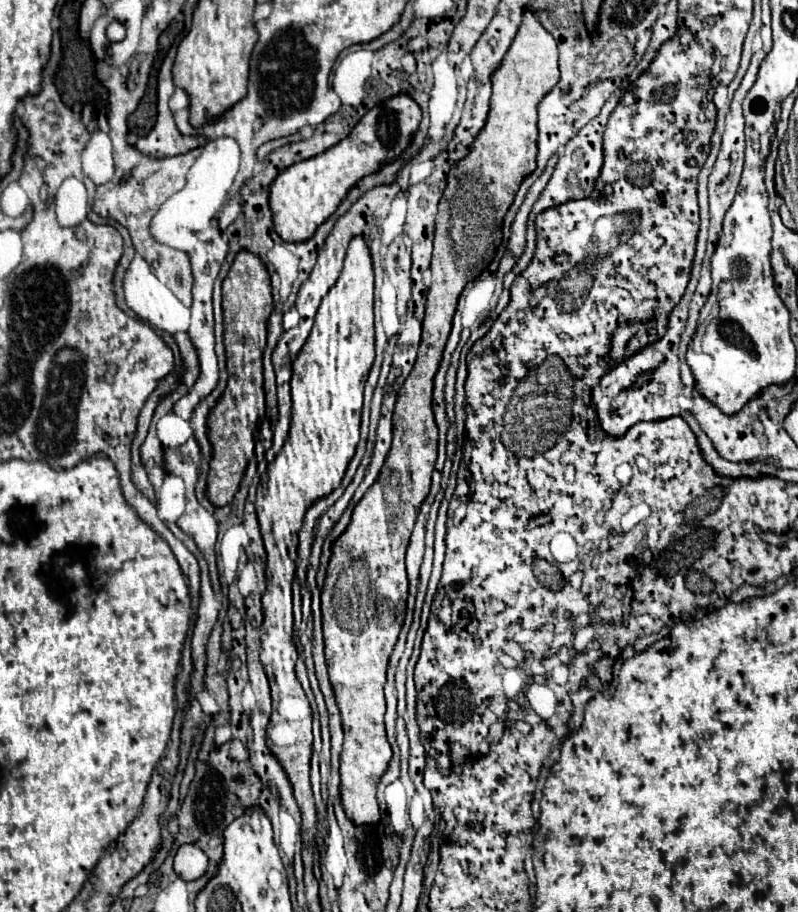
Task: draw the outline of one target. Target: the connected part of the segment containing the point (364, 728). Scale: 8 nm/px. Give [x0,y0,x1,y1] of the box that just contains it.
[321,10,559,824]

